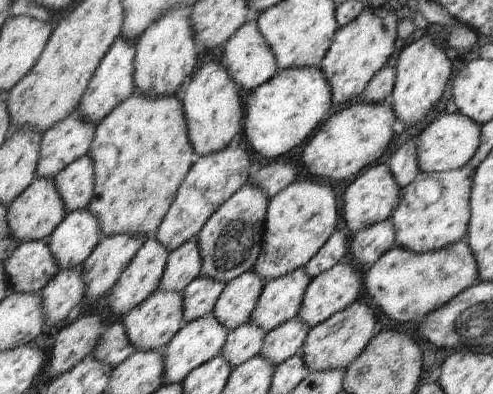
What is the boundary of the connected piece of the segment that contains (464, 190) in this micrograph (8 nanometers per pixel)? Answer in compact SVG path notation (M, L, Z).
M466 166L429 174L439 188L439 198L435 202L423 196L423 190L419 190L419 179L400 188L397 206L389 218L394 226L397 246L416 253L428 253L465 238L470 219L470 192L474 174L475 171Z

